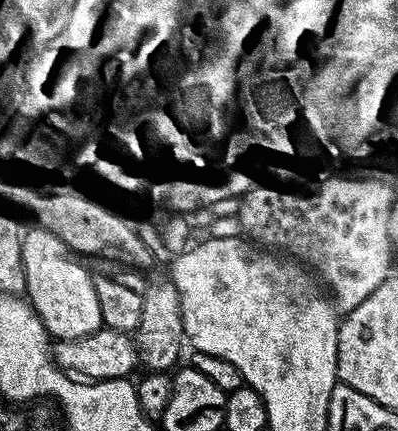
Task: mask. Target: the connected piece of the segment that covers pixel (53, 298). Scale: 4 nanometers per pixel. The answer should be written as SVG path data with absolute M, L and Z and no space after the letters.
M38 227L23 233L23 270L27 280L26 300L34 316L41 319L55 339L81 339L104 328L101 303L95 290L96 278L82 265L80 258L57 235Z

